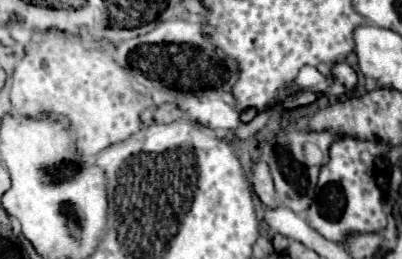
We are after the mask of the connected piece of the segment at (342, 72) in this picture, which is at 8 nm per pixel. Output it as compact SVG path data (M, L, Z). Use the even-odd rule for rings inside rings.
M338 61L336 65L332 65L332 75L336 81L342 81L342 85L346 85L348 89L356 89L356 73L346 61Z

